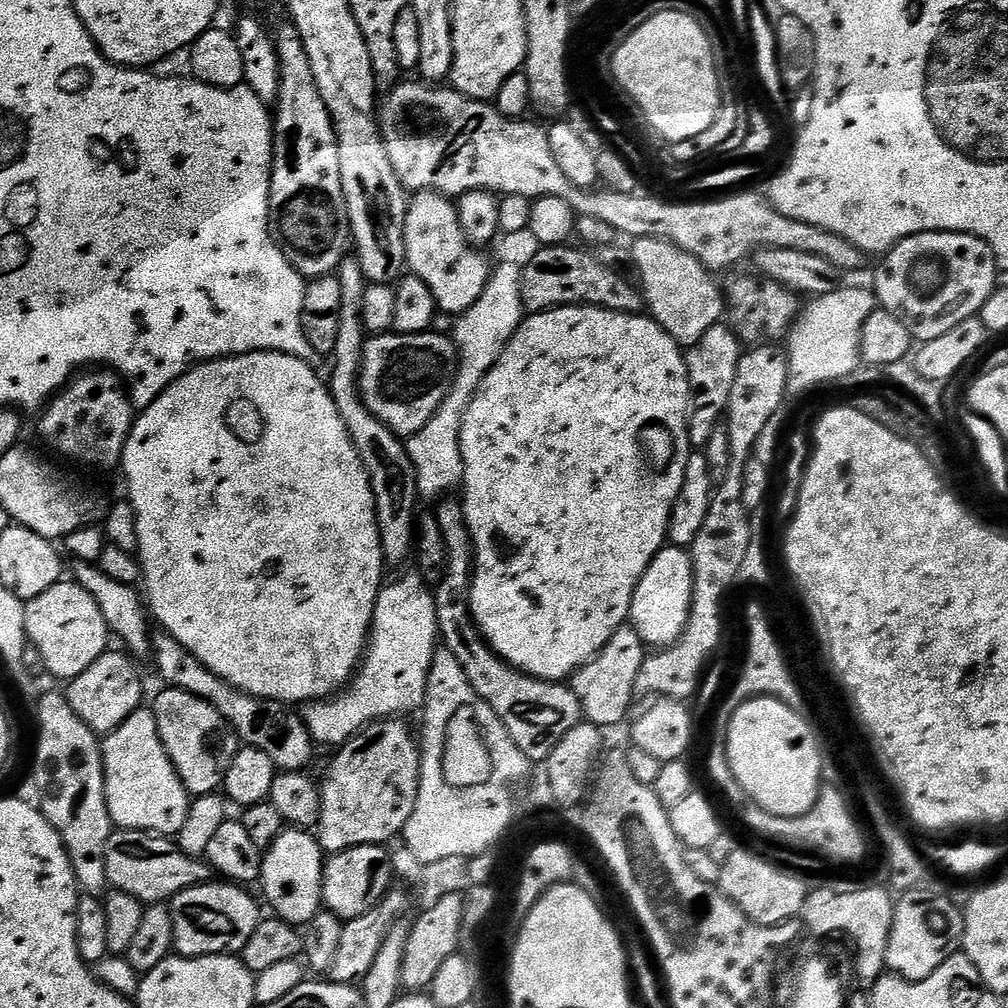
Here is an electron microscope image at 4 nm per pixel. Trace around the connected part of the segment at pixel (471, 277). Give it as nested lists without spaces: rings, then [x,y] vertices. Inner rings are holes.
[[[418,192],[409,199],[404,245],[411,275],[422,278],[422,282],[430,286],[437,309],[453,318],[478,302],[482,290],[486,290],[486,282],[492,277],[493,261],[488,261],[480,253],[483,251],[470,243],[462,230],[456,204],[439,192]]]

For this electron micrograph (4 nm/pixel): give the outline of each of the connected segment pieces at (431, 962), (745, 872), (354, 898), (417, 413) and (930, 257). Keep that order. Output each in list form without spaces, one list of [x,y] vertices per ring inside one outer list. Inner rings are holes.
[[[461,893],[446,894],[440,902],[423,909],[417,920],[411,921],[410,938],[406,942],[406,958],[402,958],[402,982],[409,993],[420,994],[431,989],[434,974],[438,974],[446,958],[457,955],[464,926],[465,897]]]
[[[732,852],[728,857],[723,857],[718,887],[726,899],[734,902],[742,914],[746,914],[746,918],[758,922],[764,928],[795,921],[803,913],[810,891],[802,877],[771,864],[766,857],[756,852]]]
[[[367,844],[331,853],[324,861],[323,907],[333,912],[338,919],[347,922],[378,906],[378,902],[382,902],[384,895],[394,887],[392,875],[396,868],[392,865],[392,856],[388,850],[383,844]]]
[[[398,331],[369,335],[364,342],[360,363],[360,396],[364,405],[401,438],[412,436],[442,406],[446,394],[452,391],[456,377],[458,349],[447,335],[434,332],[402,334]]]
[[[923,232],[897,242],[883,257],[874,291],[879,307],[907,326],[917,341],[942,338],[954,326],[973,319],[998,287],[992,248],[965,232]]]

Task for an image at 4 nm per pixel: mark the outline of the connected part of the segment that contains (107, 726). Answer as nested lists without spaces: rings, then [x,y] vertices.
[[[105,652],[82,674],[78,674],[67,685],[66,695],[70,706],[74,706],[74,714],[86,722],[97,734],[113,732],[130,714],[134,714],[141,707],[144,688],[140,685],[140,676],[131,659],[124,652]]]

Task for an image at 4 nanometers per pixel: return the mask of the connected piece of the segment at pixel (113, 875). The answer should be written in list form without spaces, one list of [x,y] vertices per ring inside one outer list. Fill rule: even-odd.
[[[113,831],[104,851],[109,885],[145,904],[164,904],[182,890],[207,884],[214,873],[203,859],[186,855],[169,837],[150,832]]]

